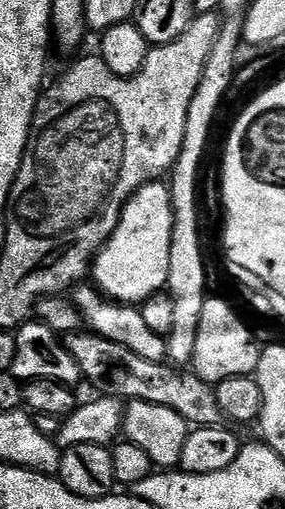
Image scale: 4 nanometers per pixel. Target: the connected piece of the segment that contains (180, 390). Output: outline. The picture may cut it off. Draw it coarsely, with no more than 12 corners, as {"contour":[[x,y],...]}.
{"contour":[[92,331],[62,343],[82,380],[124,402],[169,407],[188,426],[224,420],[194,371],[150,362]]}

